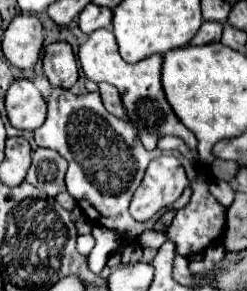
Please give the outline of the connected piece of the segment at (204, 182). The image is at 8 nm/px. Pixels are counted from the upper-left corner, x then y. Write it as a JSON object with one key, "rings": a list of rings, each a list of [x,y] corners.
{"rings":[[[204,167],[202,173],[190,183],[190,187],[192,187],[190,203],[186,207],[178,209],[174,215],[174,221],[170,223],[170,227],[166,227],[166,239],[176,245],[176,253],[182,257],[204,253],[212,243],[216,243],[224,237],[222,231],[226,229],[226,207],[222,207],[214,199],[214,195],[208,191],[209,184],[213,179],[214,176],[210,173],[210,169]]]}

